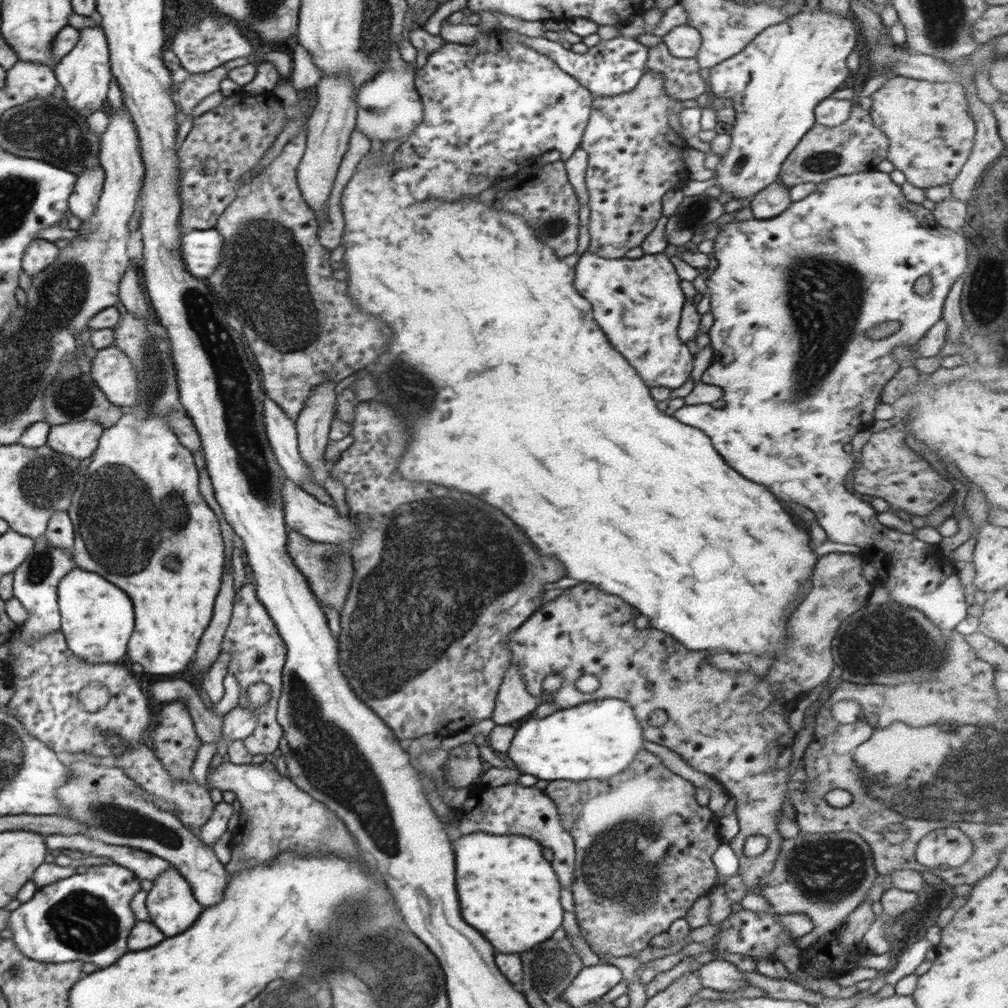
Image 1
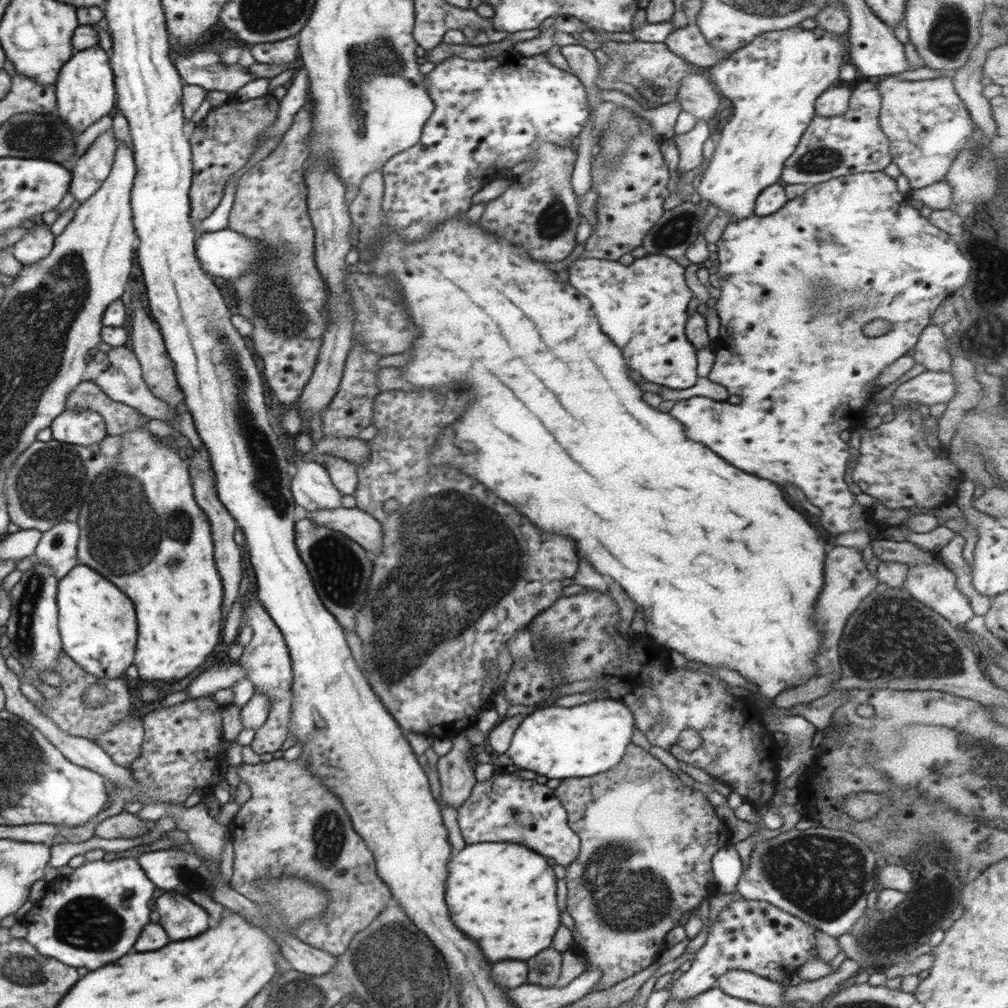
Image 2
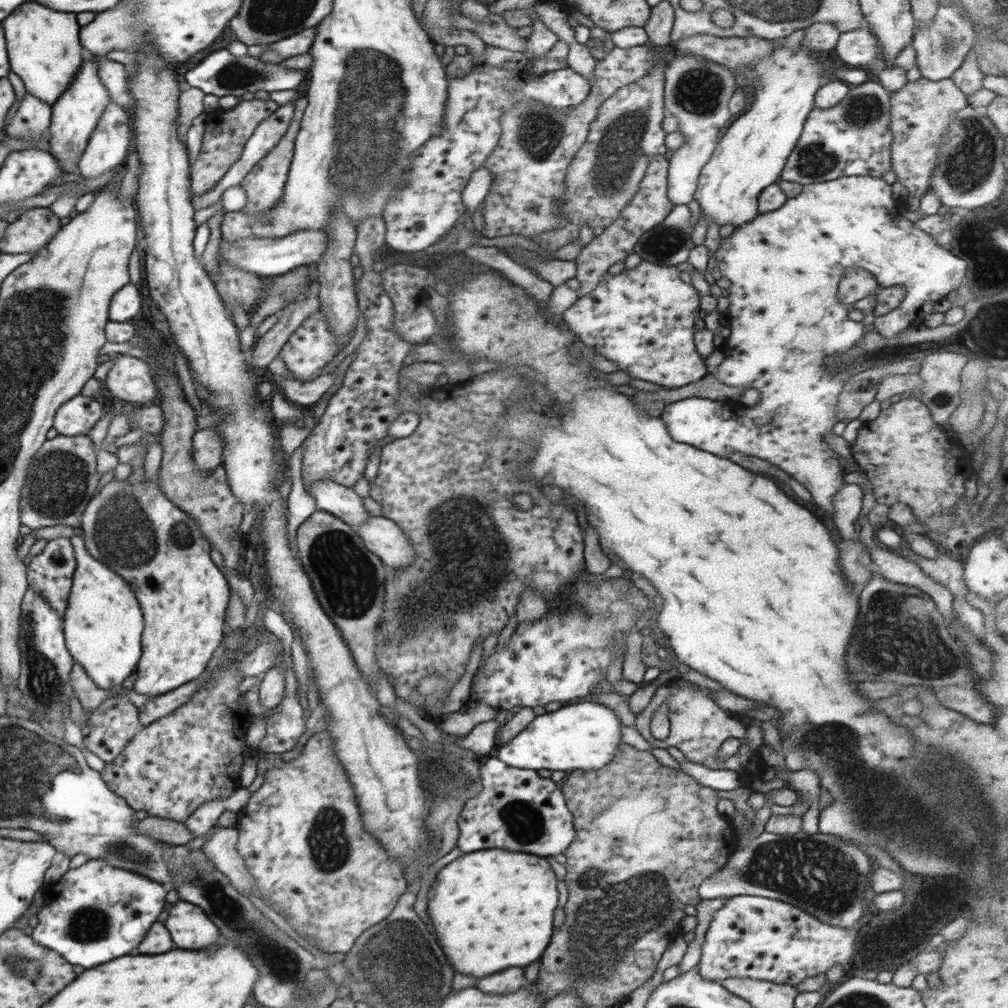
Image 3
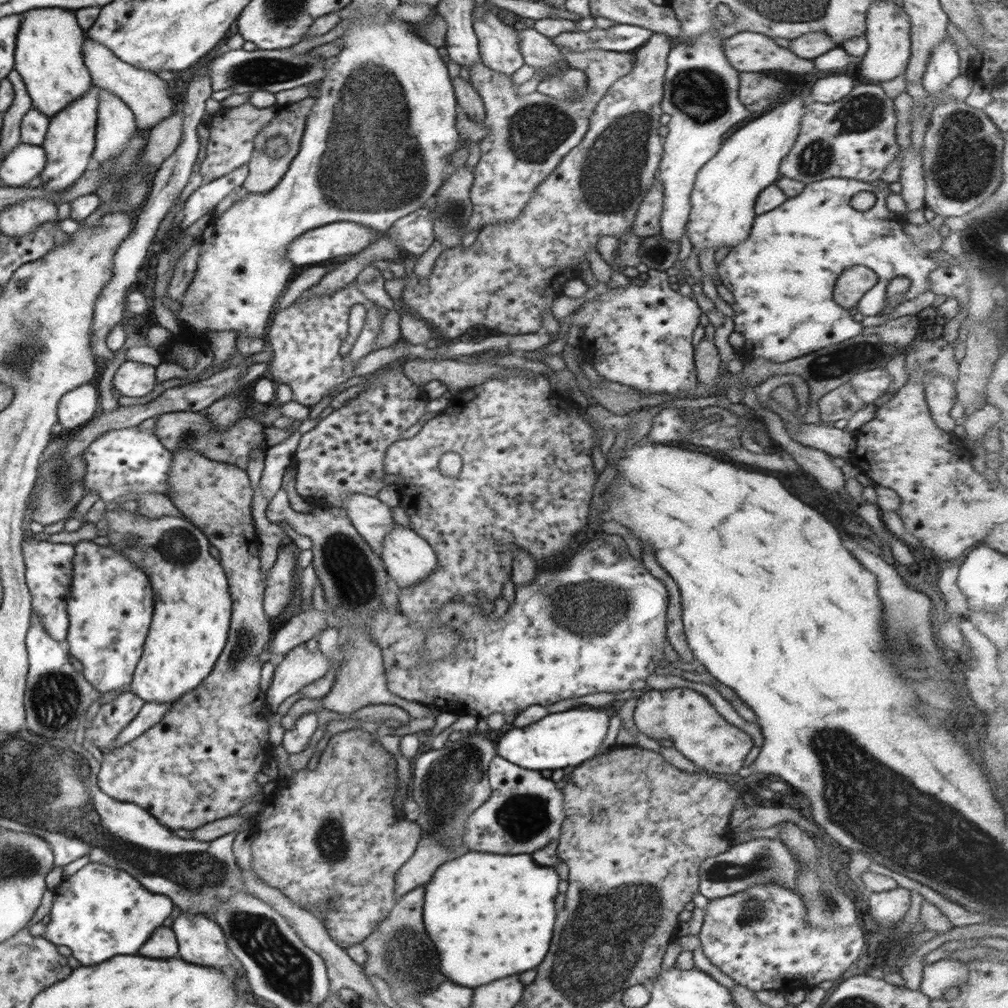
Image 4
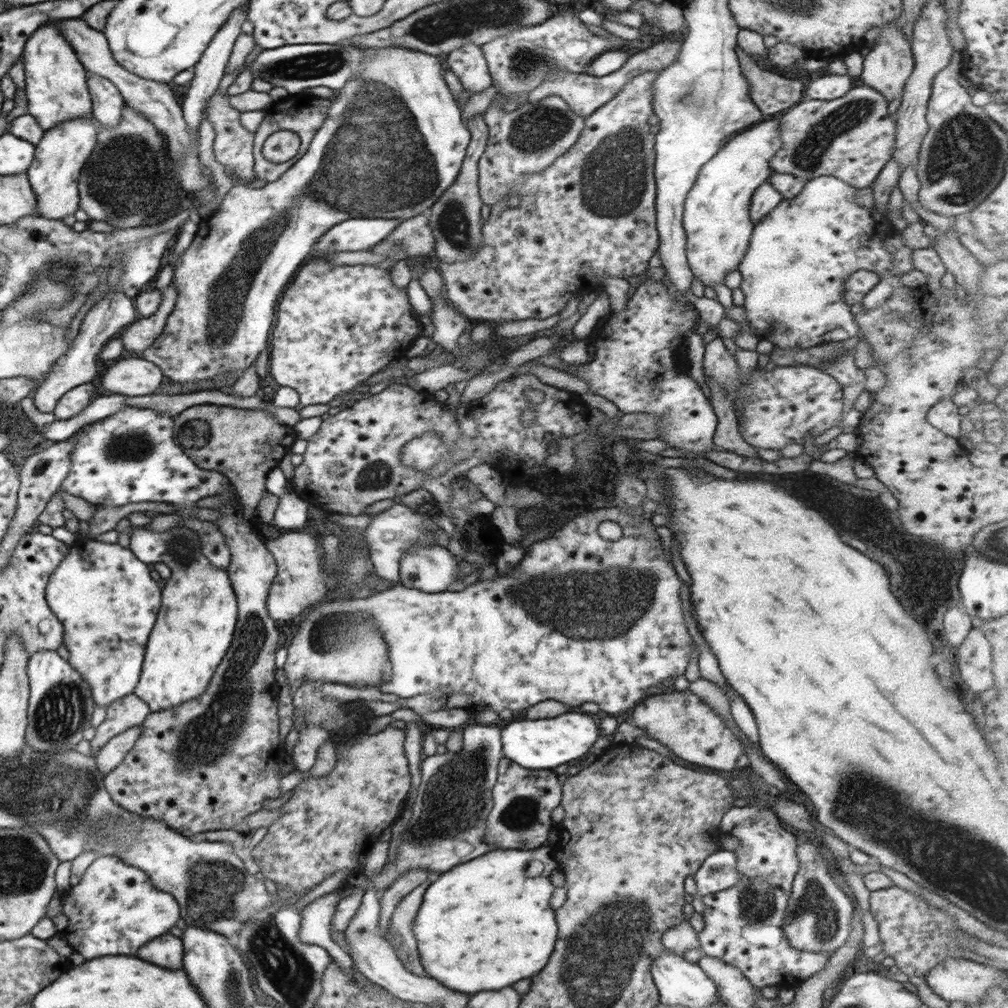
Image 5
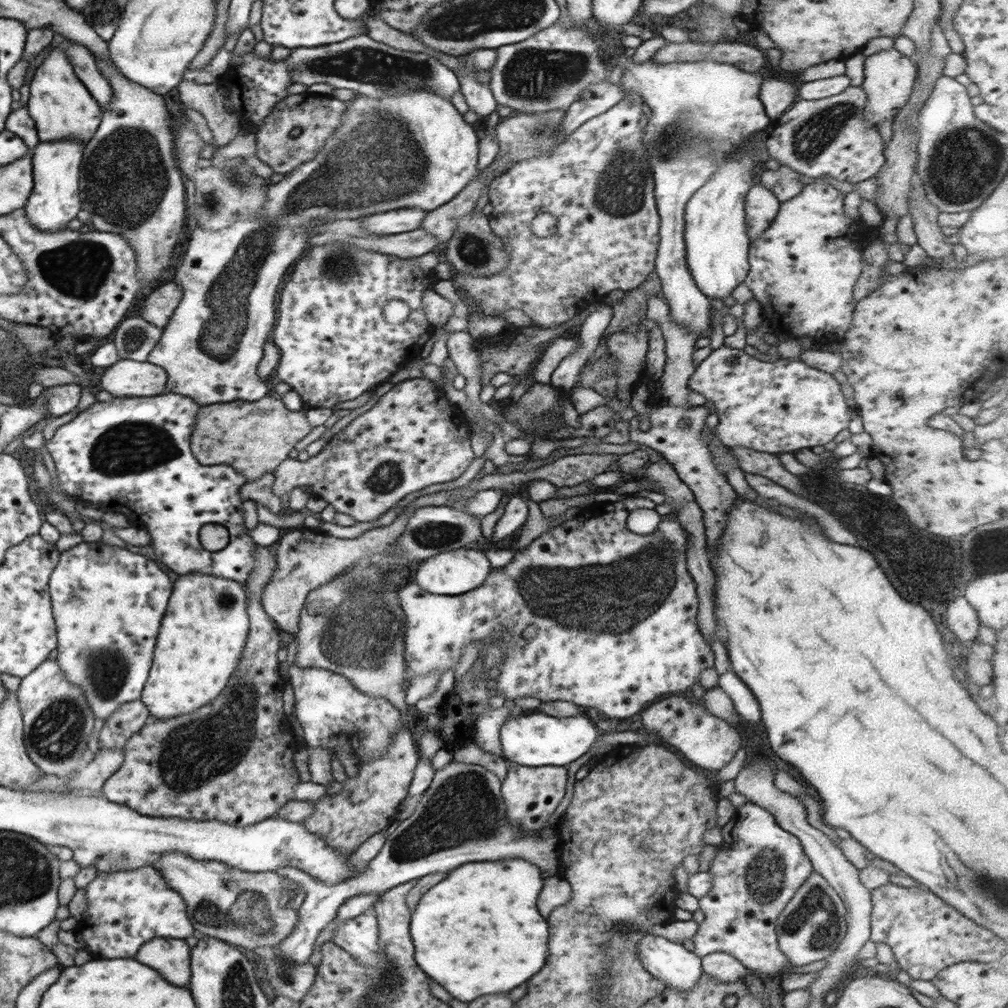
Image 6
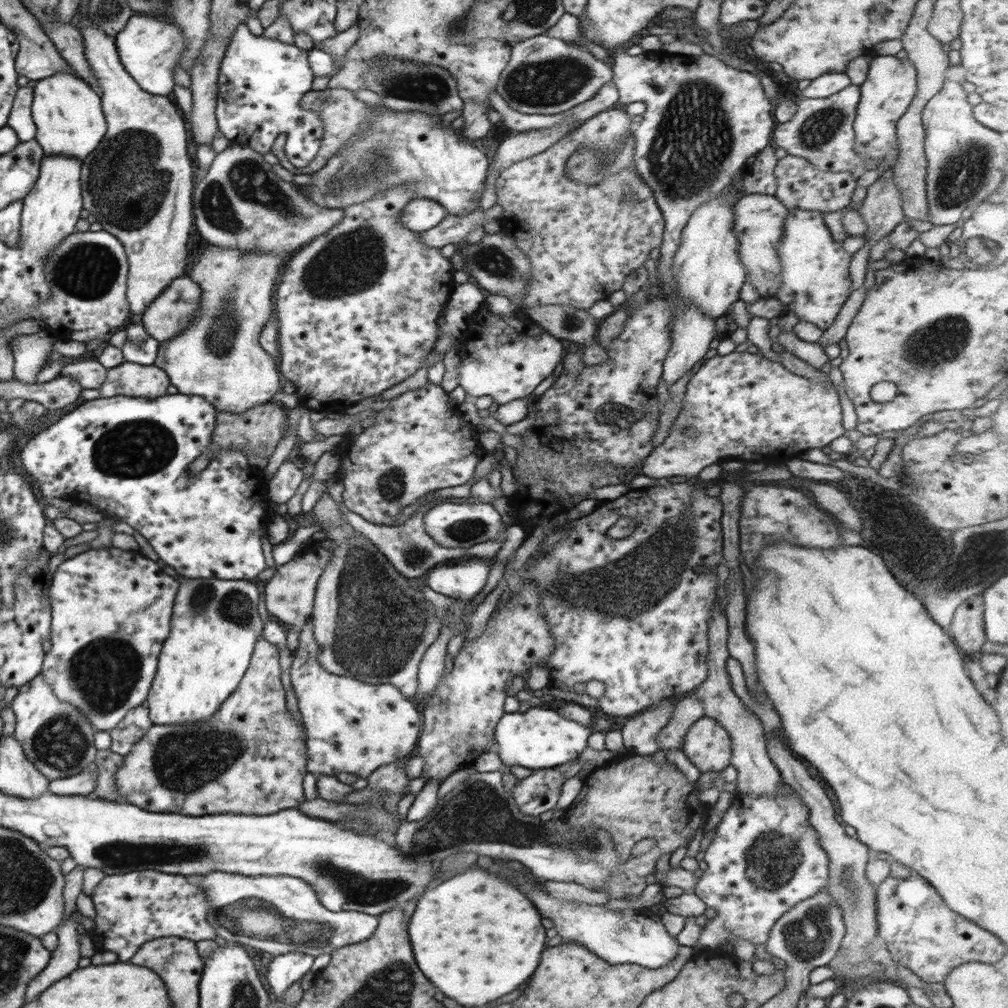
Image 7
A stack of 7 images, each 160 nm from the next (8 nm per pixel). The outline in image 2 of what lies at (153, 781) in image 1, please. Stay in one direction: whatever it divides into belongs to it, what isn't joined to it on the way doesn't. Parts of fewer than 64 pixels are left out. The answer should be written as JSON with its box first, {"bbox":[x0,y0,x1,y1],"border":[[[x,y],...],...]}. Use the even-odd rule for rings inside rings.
{"bbox":[92,714,144,769],"border":[[[134,714],[92,742],[102,748],[117,765],[128,769],[139,757],[144,733],[142,719]]]}

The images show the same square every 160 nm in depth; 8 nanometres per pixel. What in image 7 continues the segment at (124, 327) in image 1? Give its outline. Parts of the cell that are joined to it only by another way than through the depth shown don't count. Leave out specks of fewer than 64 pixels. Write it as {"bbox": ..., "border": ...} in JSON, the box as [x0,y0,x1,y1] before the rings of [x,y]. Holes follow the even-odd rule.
{"bbox":[144,577,268,725],"border":[[[184,577],[180,579],[180,590],[176,594],[176,602],[174,602],[174,612],[171,620],[171,631],[168,638],[162,646],[158,659],[156,676],[152,681],[151,689],[144,702],[148,708],[150,719],[153,724],[157,725],[183,725],[184,723],[208,722],[216,712],[220,710],[223,702],[234,692],[234,689],[240,684],[241,678],[244,676],[246,669],[251,661],[251,656],[254,652],[258,638],[263,636],[264,622],[268,618],[262,620],[258,613],[258,604],[260,604],[260,592],[258,591],[259,584],[253,581],[231,581],[216,578],[206,579],[190,579]]]}

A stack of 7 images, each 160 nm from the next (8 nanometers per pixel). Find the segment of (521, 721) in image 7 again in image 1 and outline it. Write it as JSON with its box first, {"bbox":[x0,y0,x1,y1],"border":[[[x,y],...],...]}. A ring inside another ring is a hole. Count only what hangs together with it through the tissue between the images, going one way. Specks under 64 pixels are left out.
{"bbox":[507,698,646,781],"border":[[[617,698],[580,703],[540,719],[526,718],[517,725],[517,731],[507,750],[508,758],[517,766],[518,772],[548,781],[580,781],[592,778],[607,780],[616,777],[620,772],[626,772],[634,757],[644,749],[646,739],[633,709],[624,699]]]}

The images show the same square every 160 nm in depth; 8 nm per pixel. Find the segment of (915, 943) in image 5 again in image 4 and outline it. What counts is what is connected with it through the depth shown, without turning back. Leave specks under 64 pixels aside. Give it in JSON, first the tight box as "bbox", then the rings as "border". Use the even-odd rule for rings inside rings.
{"bbox":[867,886,910,926],"border":[[[897,886],[894,890],[870,895],[867,899],[867,911],[880,922],[880,926],[892,926],[904,918],[910,908],[910,902],[910,892]]]}

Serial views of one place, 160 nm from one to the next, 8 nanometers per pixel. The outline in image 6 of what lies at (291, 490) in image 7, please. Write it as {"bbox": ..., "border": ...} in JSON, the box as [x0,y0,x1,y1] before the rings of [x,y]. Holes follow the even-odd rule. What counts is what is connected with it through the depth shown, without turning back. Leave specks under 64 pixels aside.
{"bbox":[273,378,474,522],"border":[[[426,378],[405,380],[390,387],[370,410],[356,416],[340,432],[326,442],[316,455],[292,459],[288,457],[275,469],[273,491],[282,498],[298,486],[307,486],[313,496],[326,500],[335,512],[342,512],[357,522],[371,522],[396,506],[407,494],[432,484],[456,480],[474,460],[470,447],[472,430],[462,407],[446,399],[444,390]]]}

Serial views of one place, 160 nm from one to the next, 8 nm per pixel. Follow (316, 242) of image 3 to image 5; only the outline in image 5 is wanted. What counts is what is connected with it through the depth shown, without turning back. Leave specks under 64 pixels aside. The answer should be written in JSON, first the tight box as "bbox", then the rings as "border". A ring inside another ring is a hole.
{"bbox":[313,218,402,256],"border":[[[351,218],[320,236],[313,252],[318,256],[327,250],[336,253],[370,250],[384,238],[388,238],[400,223],[402,220],[397,218]]]}

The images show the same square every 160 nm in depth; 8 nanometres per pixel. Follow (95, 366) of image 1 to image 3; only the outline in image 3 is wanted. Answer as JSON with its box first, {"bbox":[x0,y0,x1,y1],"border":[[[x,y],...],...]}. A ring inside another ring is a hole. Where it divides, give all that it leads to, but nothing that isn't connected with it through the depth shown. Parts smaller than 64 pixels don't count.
{"bbox":[105,353,159,406],"border":[[[120,353],[106,376],[105,386],[114,397],[136,406],[157,403],[159,393],[152,366],[143,359]]]}

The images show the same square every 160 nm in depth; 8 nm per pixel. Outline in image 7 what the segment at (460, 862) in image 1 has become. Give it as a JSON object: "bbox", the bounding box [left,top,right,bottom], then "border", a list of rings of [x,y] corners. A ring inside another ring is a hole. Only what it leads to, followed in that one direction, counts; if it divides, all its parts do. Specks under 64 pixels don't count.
{"bbox":[408,868,546,1007],"border":[[[470,868],[423,894],[409,917],[408,932],[418,968],[442,994],[464,1007],[482,1006],[514,992],[534,974],[544,950],[546,930],[528,896],[516,890],[504,876]]]}

